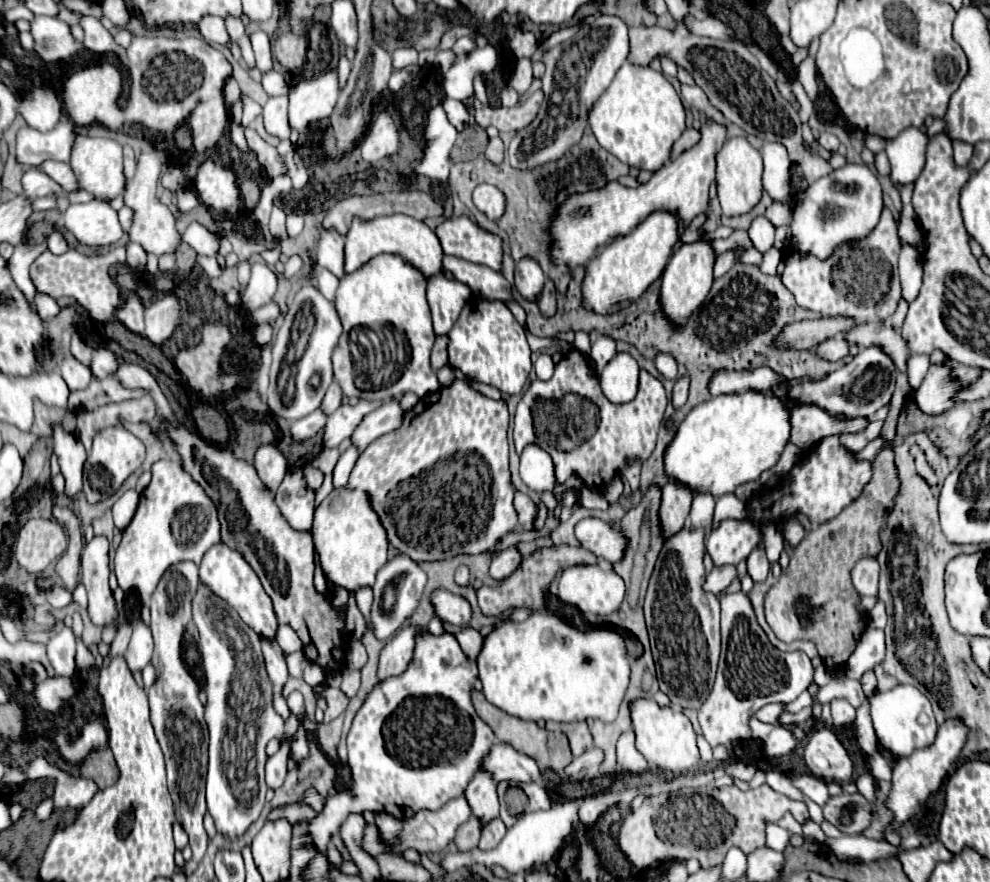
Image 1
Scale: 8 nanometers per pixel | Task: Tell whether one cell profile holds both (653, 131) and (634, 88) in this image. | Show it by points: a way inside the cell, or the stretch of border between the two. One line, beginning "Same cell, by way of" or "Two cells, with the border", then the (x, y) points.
Same cell, by way of (652, 109)

